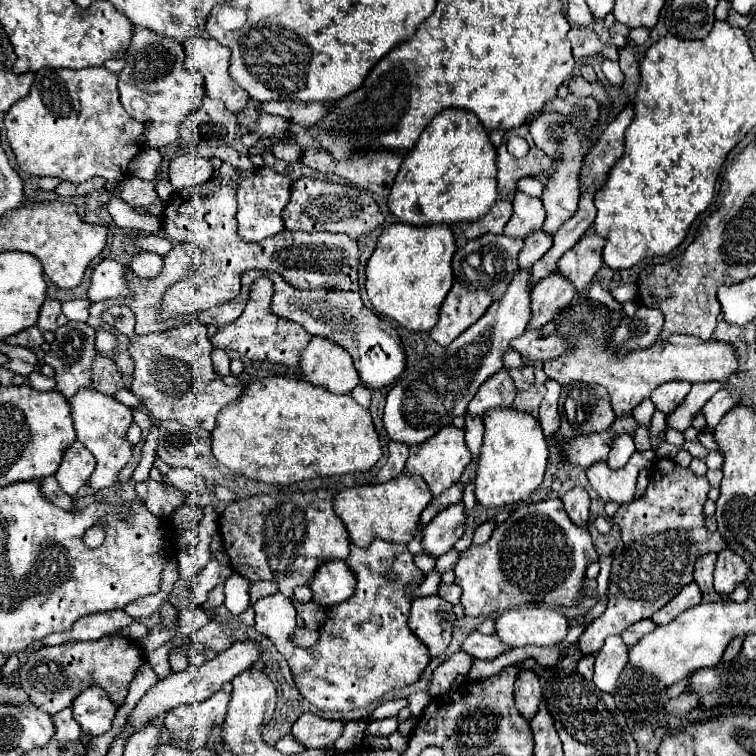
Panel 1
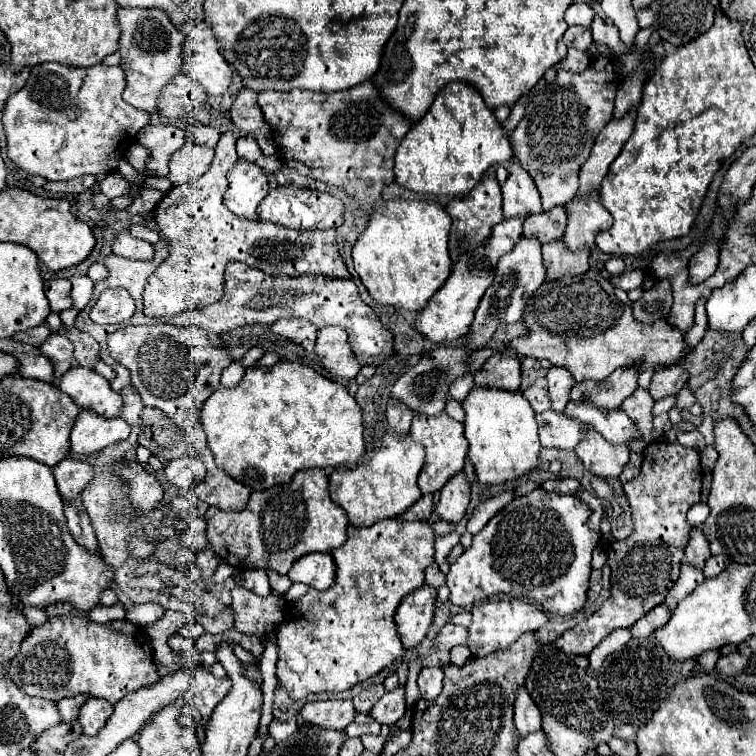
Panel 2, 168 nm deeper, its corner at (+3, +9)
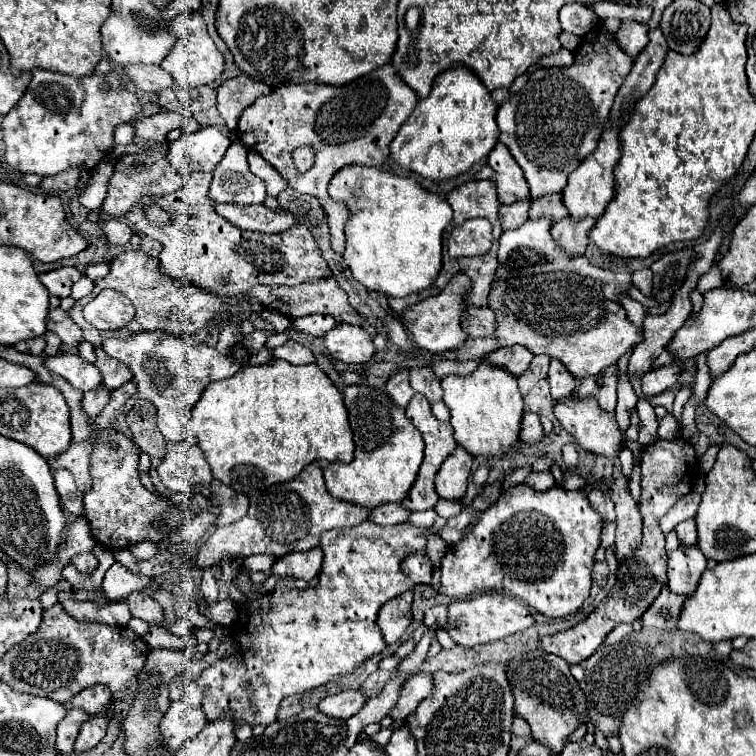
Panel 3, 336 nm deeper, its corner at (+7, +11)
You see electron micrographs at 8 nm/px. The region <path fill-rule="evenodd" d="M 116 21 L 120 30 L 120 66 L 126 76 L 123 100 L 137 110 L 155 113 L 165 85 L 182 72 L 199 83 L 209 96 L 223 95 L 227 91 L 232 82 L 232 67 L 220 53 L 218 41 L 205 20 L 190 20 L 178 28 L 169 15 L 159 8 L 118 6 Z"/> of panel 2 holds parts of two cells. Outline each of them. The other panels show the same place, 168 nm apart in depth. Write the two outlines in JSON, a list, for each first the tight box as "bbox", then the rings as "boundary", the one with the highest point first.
[{"bbox":[116,7,185,114],"boundary":[[[120,7],[116,13],[116,21],[120,30],[118,52],[121,54],[120,66],[126,76],[126,87],[123,91],[123,100],[137,110],[147,111],[153,114],[157,111],[160,103],[160,93],[165,85],[171,81],[175,75],[182,73],[181,66],[182,46],[185,35],[181,33],[180,28],[173,25],[172,19],[159,8],[140,8],[140,7]]]},{"bbox":[180,19,233,95],"boundary":[[[195,19],[187,21],[180,27],[180,30],[185,35],[182,46],[181,72],[190,77],[192,81],[199,83],[207,95],[223,95],[232,82],[233,71],[220,53],[220,46],[213,36],[211,26],[205,20]]]}]

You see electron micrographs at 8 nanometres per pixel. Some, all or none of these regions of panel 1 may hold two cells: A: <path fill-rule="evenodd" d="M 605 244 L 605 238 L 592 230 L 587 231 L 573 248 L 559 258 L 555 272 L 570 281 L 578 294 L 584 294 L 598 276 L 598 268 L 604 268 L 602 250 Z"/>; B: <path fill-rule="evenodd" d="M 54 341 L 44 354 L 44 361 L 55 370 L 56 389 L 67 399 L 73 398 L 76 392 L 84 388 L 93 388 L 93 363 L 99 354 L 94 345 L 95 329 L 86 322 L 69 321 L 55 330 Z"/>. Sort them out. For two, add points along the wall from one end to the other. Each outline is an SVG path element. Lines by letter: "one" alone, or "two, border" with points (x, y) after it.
A: one
B: one

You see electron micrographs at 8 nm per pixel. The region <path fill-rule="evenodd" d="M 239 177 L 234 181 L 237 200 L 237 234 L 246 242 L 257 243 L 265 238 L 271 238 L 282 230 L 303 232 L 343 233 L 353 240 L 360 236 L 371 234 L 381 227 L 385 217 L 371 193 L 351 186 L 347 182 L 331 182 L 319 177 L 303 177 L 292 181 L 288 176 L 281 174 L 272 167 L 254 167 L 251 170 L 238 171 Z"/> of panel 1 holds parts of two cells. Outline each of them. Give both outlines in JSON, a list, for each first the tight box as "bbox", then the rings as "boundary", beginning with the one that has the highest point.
[{"bbox":[234,165,293,243],"boundary":[[[265,165],[238,171],[238,173],[239,177],[234,181],[238,236],[246,242],[257,243],[285,230],[283,212],[290,201],[293,181]]]},{"bbox":[283,177,385,240],"boundary":[[[303,177],[293,181],[290,201],[284,208],[283,217],[286,230],[343,233],[353,240],[376,231],[385,219],[371,193],[347,182],[331,182],[319,177]]]}]

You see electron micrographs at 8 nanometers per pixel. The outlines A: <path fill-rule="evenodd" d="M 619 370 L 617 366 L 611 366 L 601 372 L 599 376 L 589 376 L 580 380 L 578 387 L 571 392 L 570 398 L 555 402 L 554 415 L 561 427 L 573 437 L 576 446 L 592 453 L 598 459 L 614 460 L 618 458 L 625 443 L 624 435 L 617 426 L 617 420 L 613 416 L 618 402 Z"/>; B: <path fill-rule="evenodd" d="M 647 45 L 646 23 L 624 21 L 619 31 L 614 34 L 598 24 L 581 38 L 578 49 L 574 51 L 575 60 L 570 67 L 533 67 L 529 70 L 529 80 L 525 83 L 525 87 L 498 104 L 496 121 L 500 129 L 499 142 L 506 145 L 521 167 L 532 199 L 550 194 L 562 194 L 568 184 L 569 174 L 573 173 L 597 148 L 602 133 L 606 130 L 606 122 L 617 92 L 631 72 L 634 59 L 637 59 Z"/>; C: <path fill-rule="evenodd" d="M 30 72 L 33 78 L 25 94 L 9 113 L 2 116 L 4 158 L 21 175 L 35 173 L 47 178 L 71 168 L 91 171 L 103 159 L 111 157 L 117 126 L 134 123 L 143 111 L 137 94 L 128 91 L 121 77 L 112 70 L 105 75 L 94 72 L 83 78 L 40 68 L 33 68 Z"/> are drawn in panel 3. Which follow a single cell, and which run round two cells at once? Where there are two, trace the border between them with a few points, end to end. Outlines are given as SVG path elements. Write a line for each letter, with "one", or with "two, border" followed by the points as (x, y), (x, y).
A: two, border (570, 398), (592, 399), (603, 411), (609, 412), (612, 415)
B: two, border (614, 34), (613, 37), (616, 44), (633, 60)
C: one

